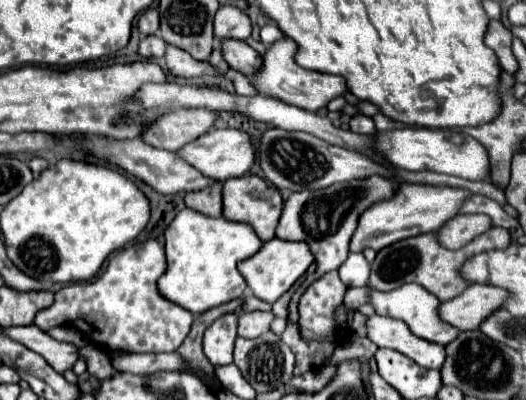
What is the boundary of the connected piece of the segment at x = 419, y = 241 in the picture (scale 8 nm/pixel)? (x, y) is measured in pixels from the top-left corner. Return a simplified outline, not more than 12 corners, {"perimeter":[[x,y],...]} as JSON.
{"perimeter":[[490,228],[458,250],[420,234],[376,254],[370,286],[414,282],[444,302],[468,286],[466,258],[506,248]]}

